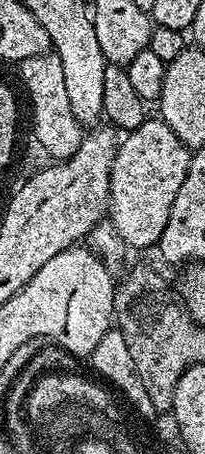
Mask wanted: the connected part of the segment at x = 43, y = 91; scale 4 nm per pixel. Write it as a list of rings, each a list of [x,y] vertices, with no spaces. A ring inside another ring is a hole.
[[[48,52],[38,57],[19,60],[20,77],[28,93],[34,117],[34,135],[37,146],[51,159],[56,161],[56,151],[68,151],[70,156],[78,151],[85,132],[82,125],[70,111],[70,99],[67,96],[66,79],[63,76],[60,55]]]

